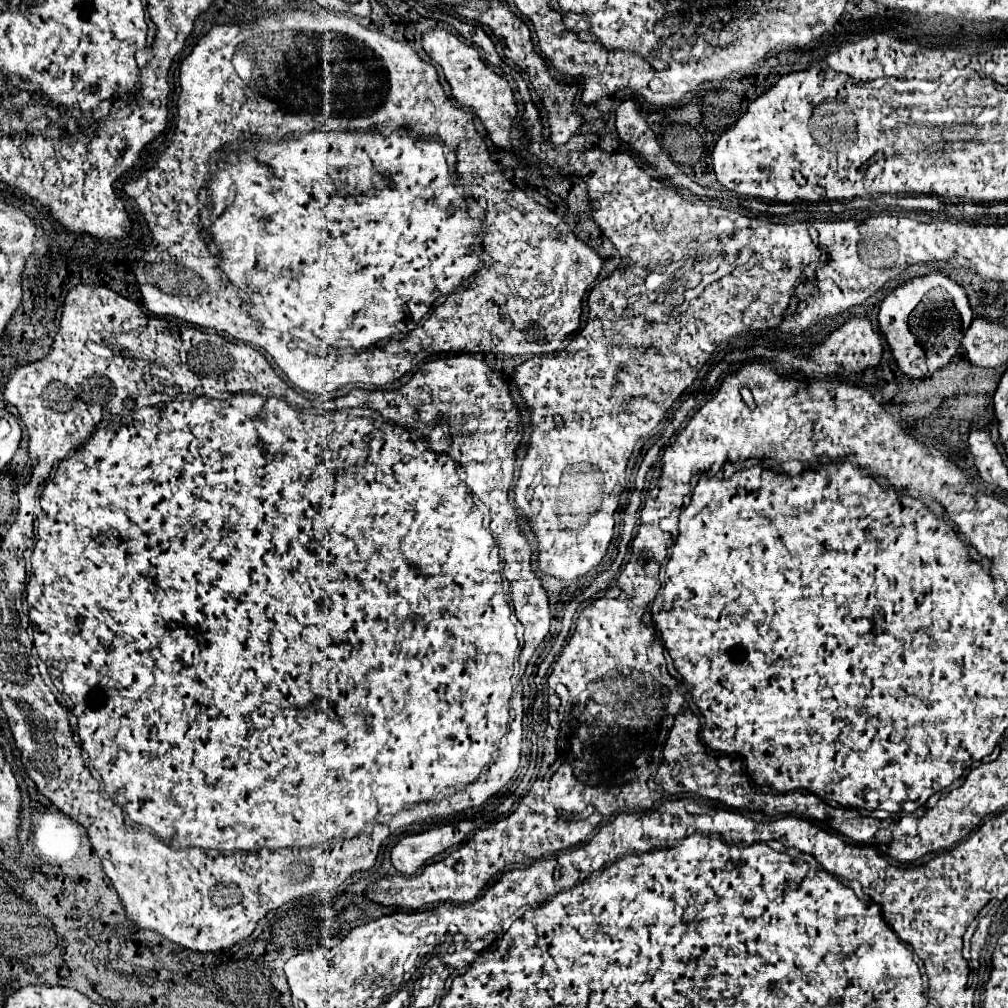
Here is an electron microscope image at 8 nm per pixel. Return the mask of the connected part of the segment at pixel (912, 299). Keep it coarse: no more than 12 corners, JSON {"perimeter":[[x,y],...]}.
{"perimeter":[[931,273],[897,287],[879,329],[899,371],[947,365],[971,325],[963,287]]}

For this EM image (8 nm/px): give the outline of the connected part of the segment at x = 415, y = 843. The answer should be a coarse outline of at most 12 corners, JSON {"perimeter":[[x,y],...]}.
{"perimeter":[[455,825],[403,837],[391,851],[399,873],[415,875],[459,843]]}

